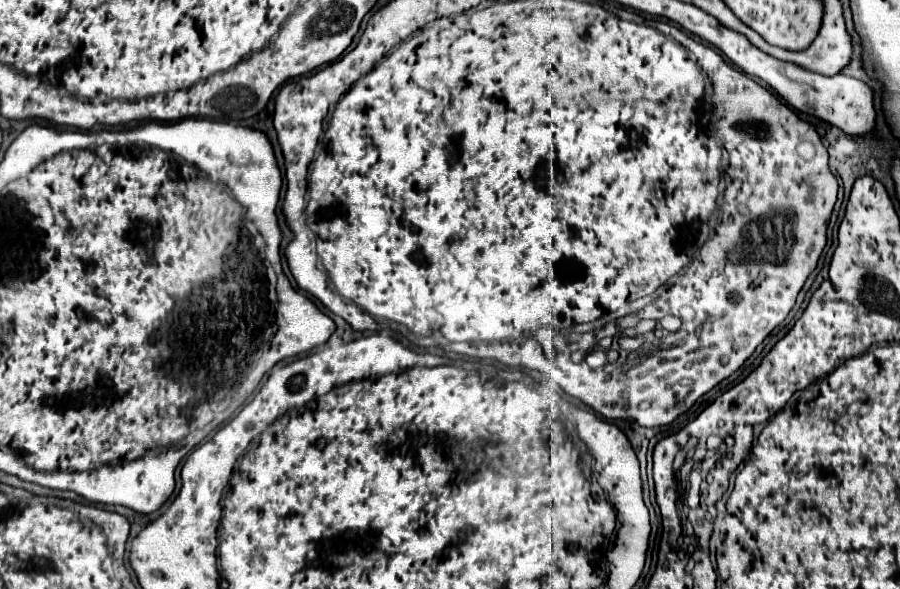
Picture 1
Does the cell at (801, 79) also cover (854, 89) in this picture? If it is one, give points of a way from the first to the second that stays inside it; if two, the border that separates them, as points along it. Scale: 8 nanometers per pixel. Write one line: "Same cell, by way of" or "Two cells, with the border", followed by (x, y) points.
Same cell, by way of (828, 85)

